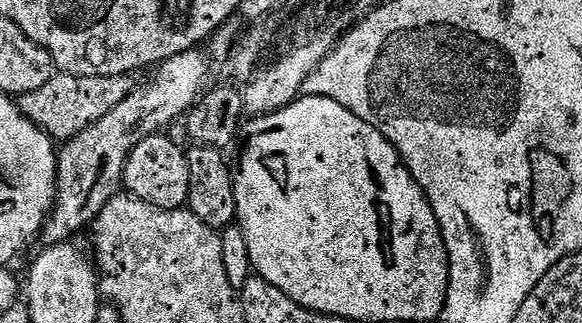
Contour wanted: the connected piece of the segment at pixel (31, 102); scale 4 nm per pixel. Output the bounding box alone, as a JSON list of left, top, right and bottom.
[18,72,134,143]

